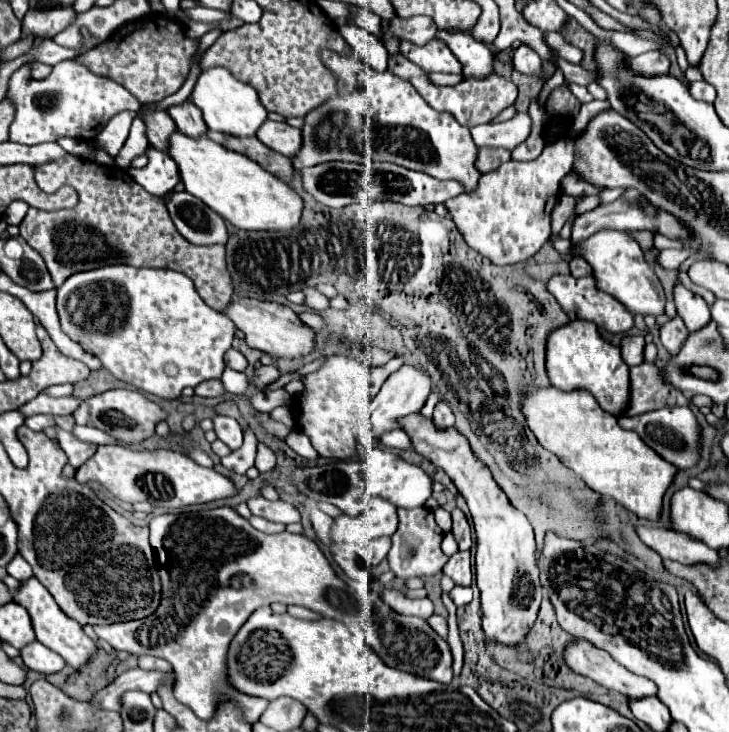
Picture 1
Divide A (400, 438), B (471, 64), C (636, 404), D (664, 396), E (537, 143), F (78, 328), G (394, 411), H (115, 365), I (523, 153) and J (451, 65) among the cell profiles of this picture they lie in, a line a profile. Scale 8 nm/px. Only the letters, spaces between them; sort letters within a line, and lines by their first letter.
A
B
C D
E I
F H
G
J

